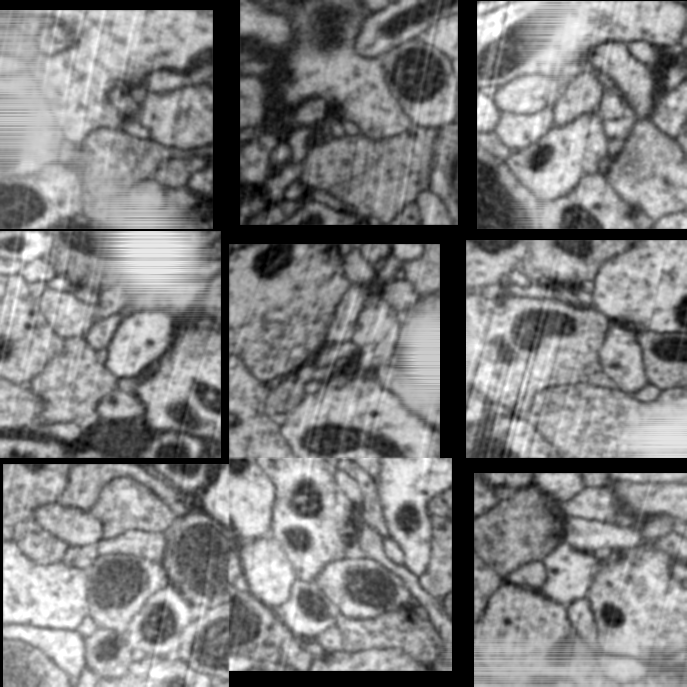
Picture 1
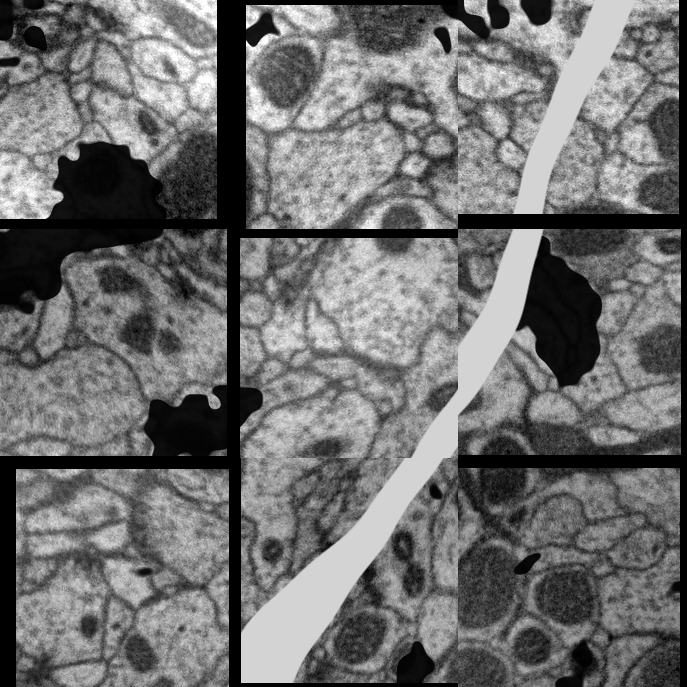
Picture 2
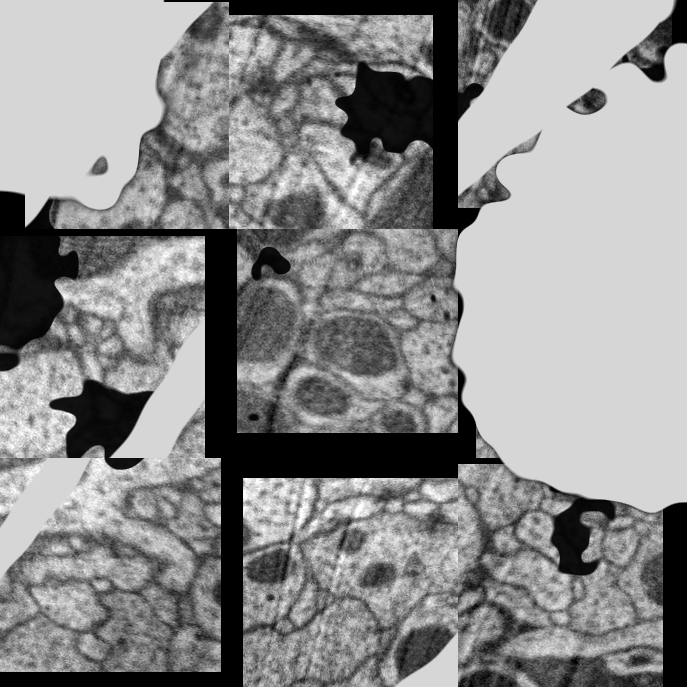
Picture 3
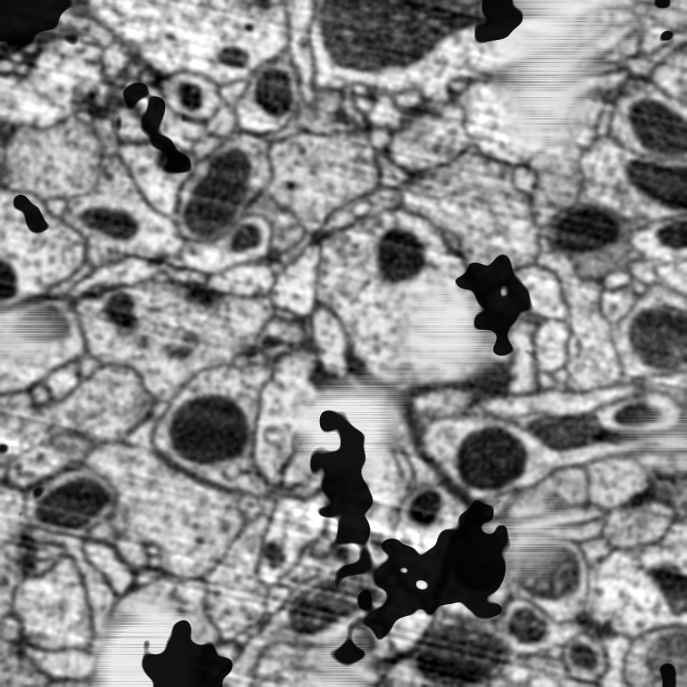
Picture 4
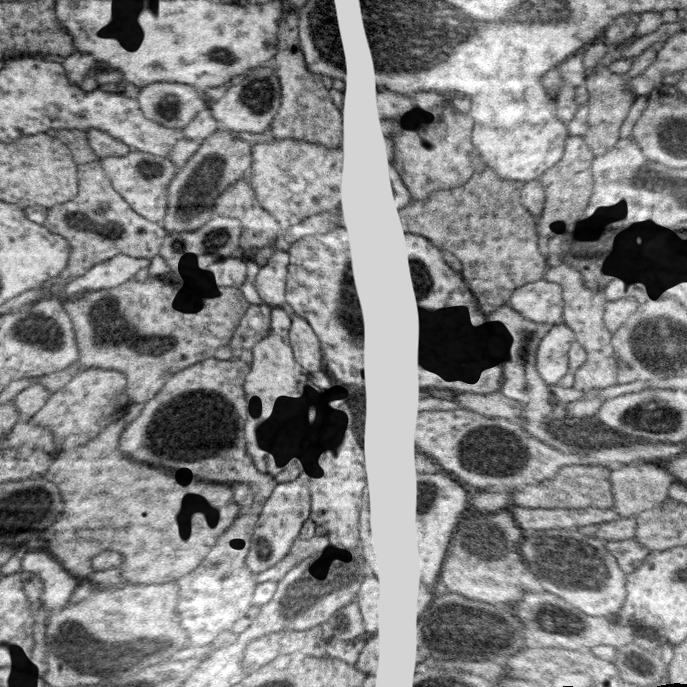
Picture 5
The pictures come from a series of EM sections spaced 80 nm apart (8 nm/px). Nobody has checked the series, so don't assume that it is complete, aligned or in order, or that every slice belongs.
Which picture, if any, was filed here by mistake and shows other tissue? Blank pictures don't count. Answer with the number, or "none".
none

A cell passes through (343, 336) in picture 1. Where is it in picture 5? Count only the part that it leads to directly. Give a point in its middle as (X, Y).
(306, 348)

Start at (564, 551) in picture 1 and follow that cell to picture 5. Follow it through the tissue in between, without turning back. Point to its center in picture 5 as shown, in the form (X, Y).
(57, 585)

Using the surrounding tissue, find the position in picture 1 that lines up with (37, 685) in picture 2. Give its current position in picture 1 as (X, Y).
(668, 679)

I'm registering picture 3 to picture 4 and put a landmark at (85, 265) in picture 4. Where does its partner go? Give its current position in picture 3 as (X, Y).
(308, 508)

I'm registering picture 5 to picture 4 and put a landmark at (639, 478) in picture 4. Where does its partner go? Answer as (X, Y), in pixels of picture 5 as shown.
(661, 484)

